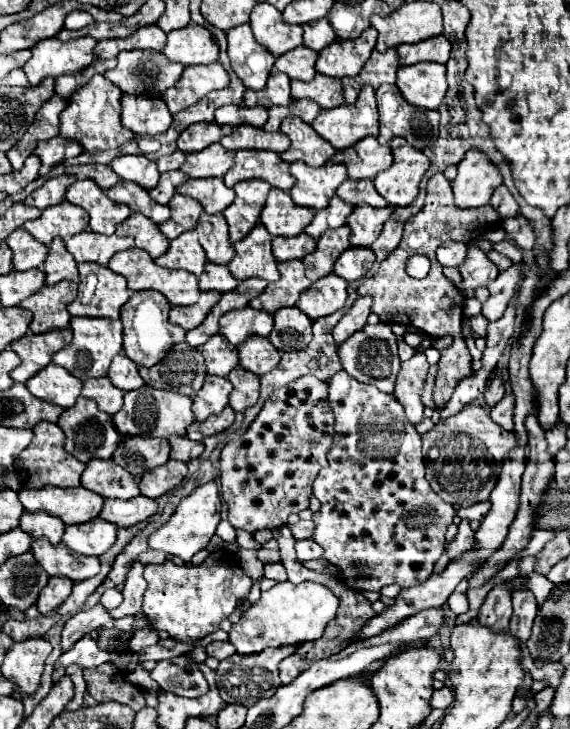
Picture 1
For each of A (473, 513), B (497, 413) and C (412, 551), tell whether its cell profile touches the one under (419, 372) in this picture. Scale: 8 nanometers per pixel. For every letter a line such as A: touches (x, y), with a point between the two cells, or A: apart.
A: apart
B: apart
C: touches (404, 411)

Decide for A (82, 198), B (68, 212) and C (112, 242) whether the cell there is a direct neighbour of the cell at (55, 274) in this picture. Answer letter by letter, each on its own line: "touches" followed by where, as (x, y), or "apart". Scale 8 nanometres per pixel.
A: apart
B: touches (55, 237)
C: touches (70, 252)

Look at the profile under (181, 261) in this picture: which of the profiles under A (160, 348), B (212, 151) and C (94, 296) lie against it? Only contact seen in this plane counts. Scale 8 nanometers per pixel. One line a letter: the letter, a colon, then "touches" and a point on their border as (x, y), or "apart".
A: apart
B: apart
C: apart

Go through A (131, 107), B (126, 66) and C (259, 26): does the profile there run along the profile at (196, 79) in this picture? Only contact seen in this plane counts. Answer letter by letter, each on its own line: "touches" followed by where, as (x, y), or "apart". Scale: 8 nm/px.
A: touches (167, 107)
B: touches (175, 83)
C: apart

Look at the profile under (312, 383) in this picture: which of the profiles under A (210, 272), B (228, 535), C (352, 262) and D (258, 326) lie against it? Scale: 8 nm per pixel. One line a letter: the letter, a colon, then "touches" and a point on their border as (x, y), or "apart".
A: apart
B: touches (231, 524)
C: apart
D: apart

